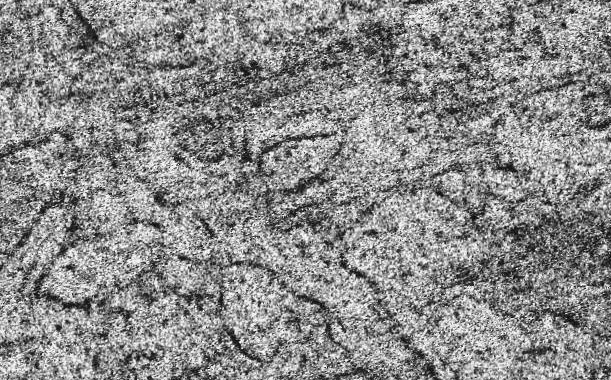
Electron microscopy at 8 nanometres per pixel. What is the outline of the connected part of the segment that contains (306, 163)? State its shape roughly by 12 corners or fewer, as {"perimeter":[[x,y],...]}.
{"perimeter":[[336,136],[282,142],[260,160],[266,186],[298,190],[342,150]]}

